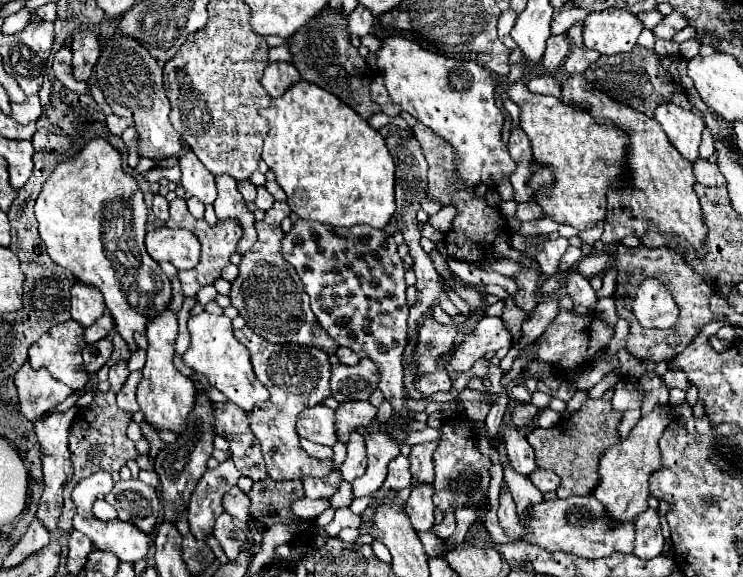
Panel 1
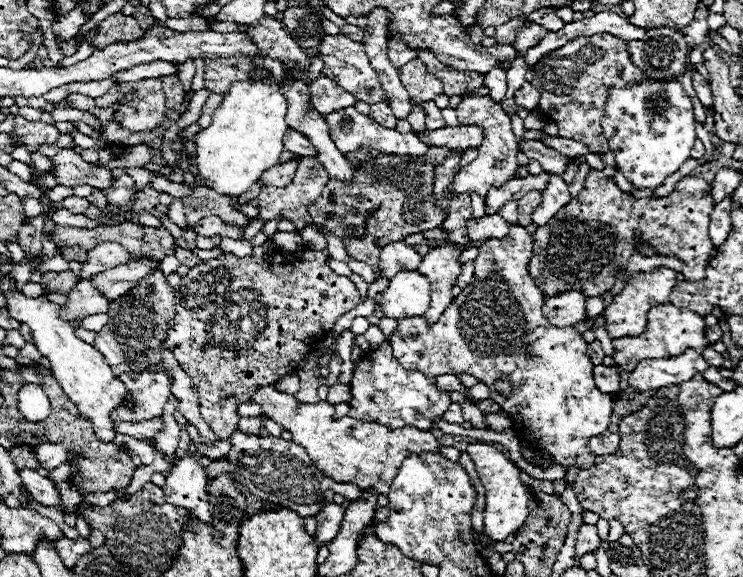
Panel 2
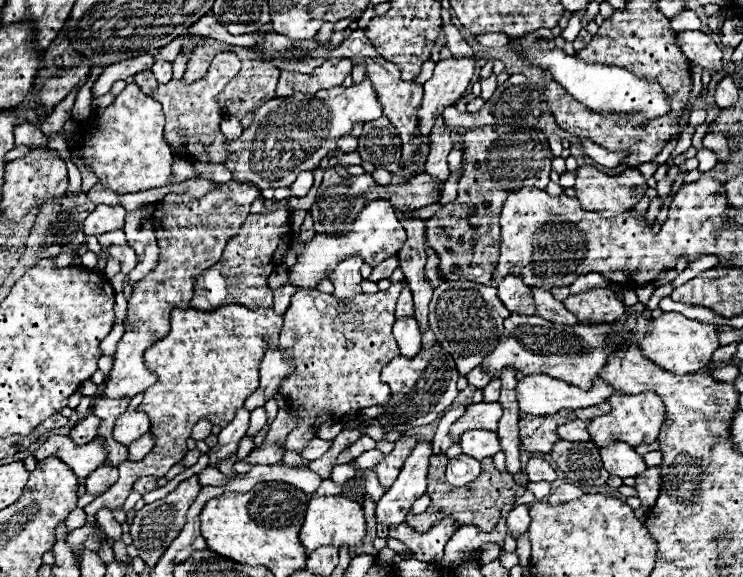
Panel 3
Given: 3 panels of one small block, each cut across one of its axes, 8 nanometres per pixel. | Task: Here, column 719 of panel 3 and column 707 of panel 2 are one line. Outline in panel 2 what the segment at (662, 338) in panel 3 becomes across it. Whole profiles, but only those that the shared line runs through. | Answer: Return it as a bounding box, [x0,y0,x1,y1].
[612,304,710,372]

